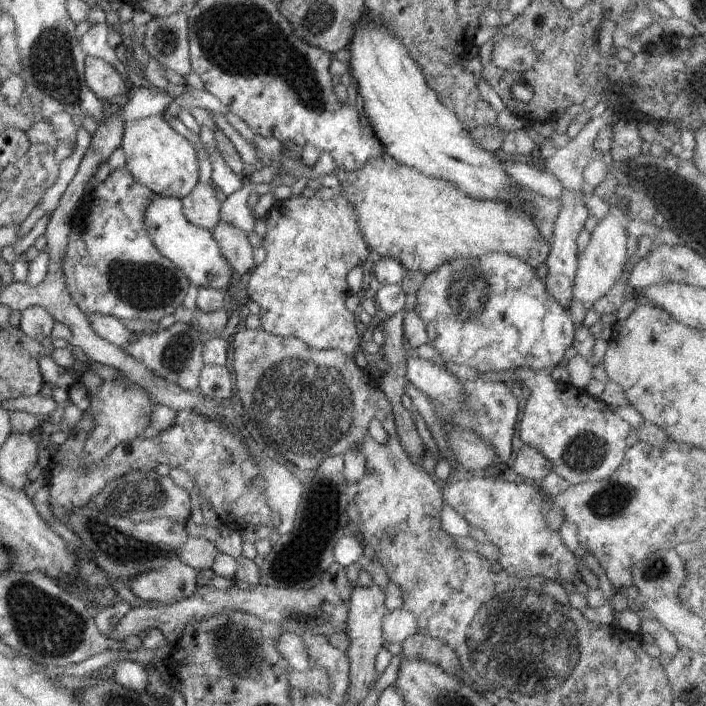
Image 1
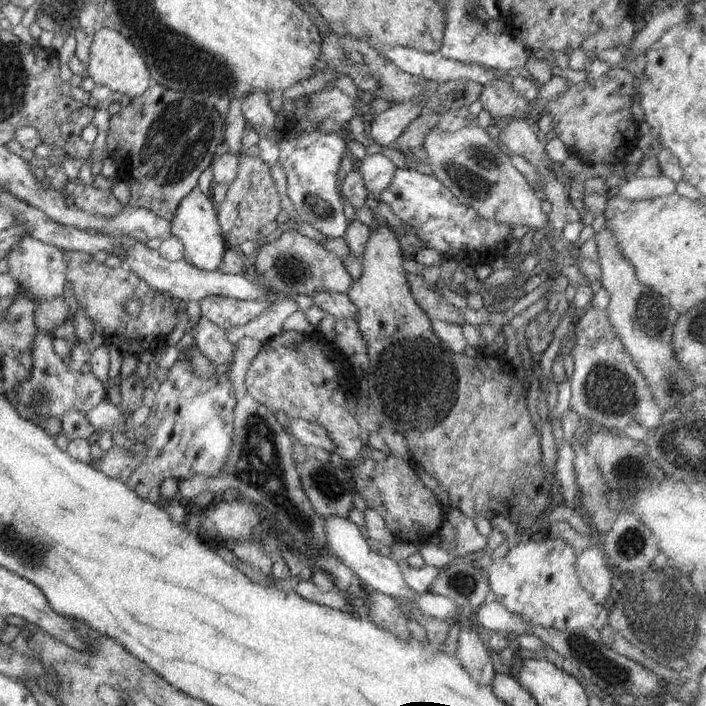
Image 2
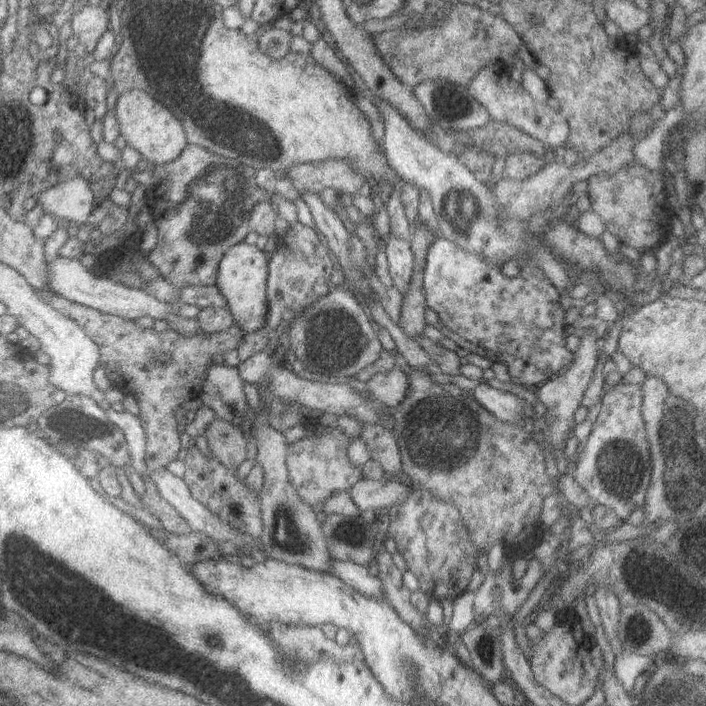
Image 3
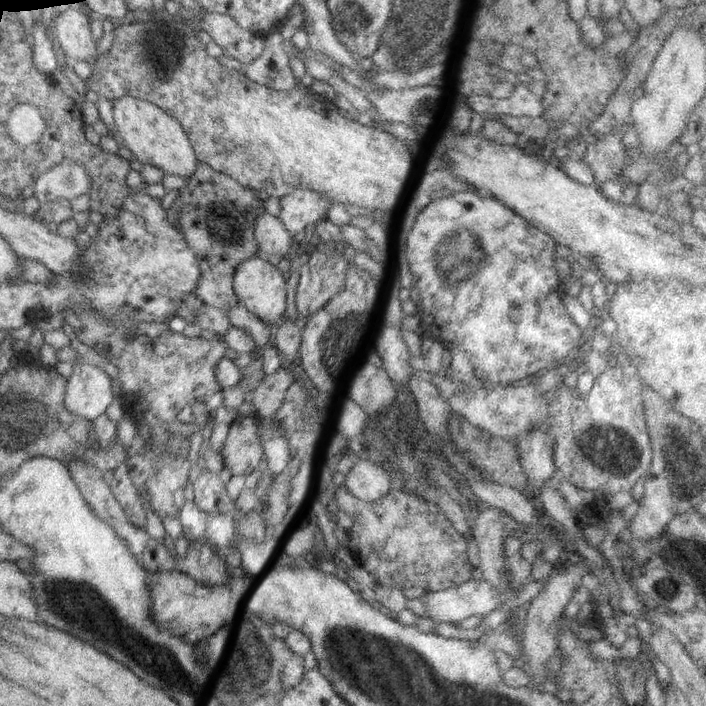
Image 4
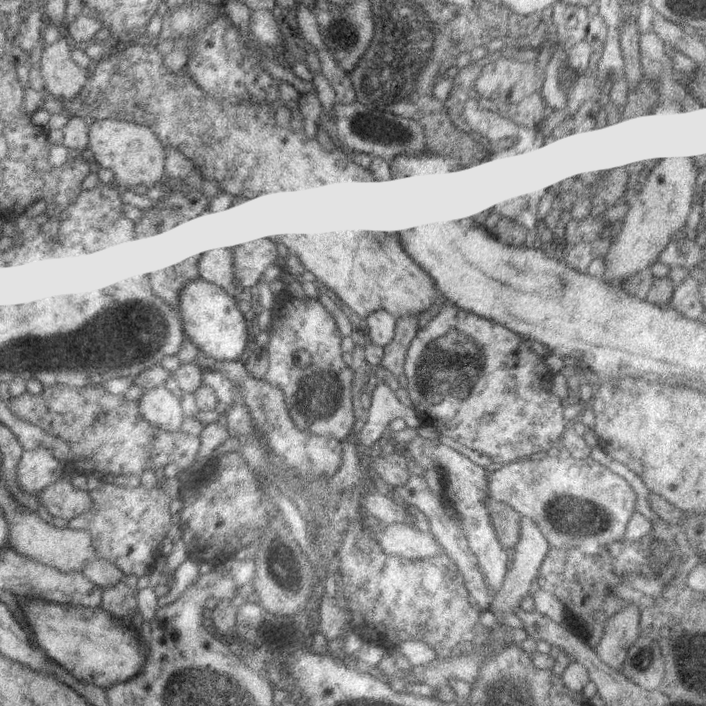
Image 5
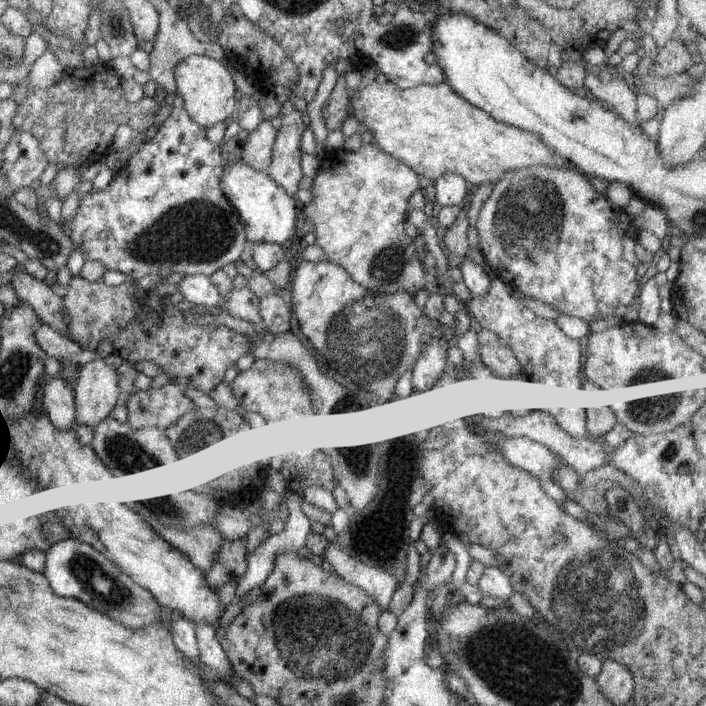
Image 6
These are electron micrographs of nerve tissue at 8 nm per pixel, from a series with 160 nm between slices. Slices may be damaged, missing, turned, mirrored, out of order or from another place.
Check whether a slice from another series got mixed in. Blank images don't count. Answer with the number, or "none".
none

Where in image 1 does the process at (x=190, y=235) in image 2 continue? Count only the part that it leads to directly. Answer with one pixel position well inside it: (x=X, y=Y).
(x=194, y=250)

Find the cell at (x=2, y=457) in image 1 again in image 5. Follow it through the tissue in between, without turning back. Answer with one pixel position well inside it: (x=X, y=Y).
(x=39, y=469)

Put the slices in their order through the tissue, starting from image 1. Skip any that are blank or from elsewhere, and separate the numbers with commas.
1, 6, 5, 4, 3, 2

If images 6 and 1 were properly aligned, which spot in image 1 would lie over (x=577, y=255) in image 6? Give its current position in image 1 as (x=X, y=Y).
(x=520, y=323)

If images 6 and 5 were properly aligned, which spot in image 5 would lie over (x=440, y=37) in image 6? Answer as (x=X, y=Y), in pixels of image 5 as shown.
(x=384, y=136)

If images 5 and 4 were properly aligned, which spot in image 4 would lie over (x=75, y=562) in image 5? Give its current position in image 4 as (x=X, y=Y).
(x=120, y=522)

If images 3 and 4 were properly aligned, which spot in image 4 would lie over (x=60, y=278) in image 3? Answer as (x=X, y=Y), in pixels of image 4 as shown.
(x=77, y=262)

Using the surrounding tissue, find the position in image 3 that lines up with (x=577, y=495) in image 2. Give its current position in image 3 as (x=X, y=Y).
(x=587, y=572)

